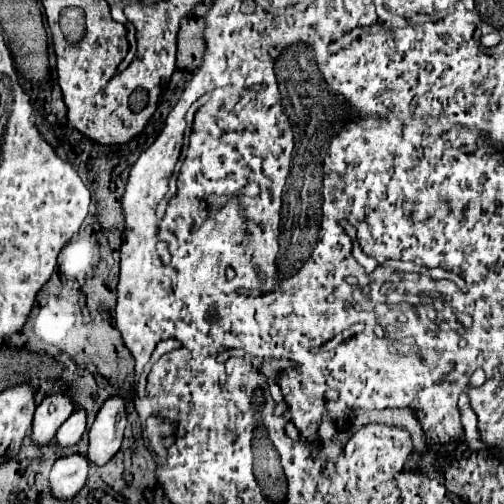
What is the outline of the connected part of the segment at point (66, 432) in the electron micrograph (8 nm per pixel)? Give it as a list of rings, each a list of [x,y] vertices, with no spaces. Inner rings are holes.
[[[78,407],[70,415],[70,419],[66,419],[66,423],[62,423],[62,427],[56,433],[56,441],[58,441],[60,449],[66,449],[66,447],[74,445],[76,441],[80,441],[84,429],[86,429],[86,411],[82,407]]]

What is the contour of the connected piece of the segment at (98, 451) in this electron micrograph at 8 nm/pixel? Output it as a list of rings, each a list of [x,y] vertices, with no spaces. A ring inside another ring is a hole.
[[[110,397],[100,407],[96,421],[90,429],[90,447],[88,461],[90,465],[108,463],[120,449],[126,427],[126,407],[122,397]]]

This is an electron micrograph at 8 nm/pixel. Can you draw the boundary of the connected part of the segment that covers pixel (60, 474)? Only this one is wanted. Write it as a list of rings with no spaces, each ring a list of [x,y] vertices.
[[[78,453],[58,457],[50,471],[52,493],[60,499],[72,499],[84,487],[86,477],[88,477],[86,457],[82,457]]]

